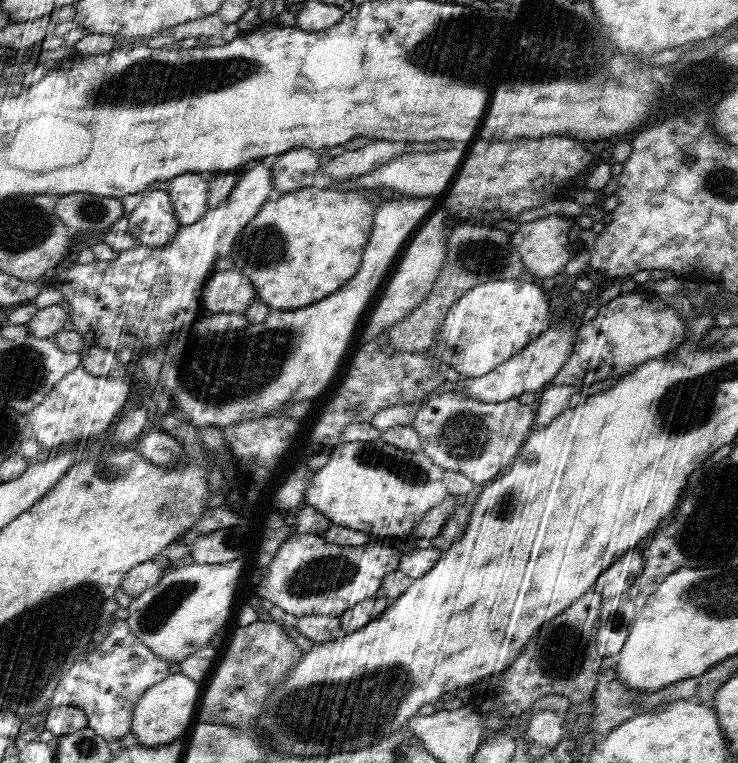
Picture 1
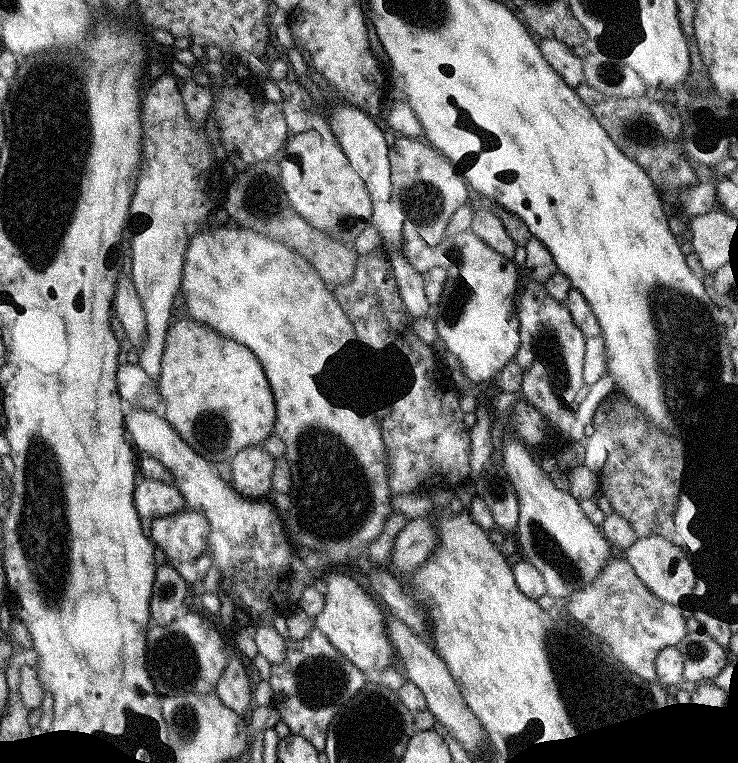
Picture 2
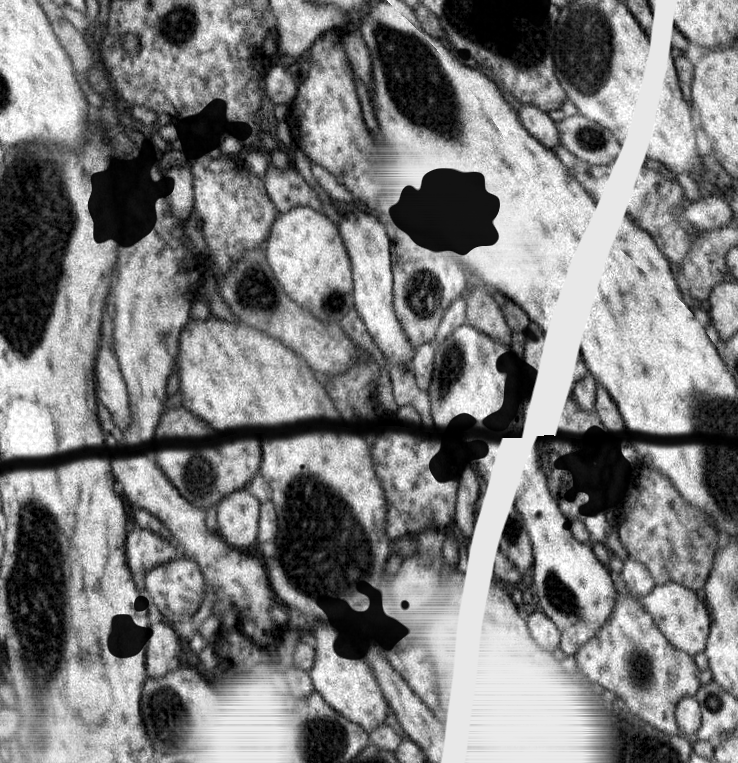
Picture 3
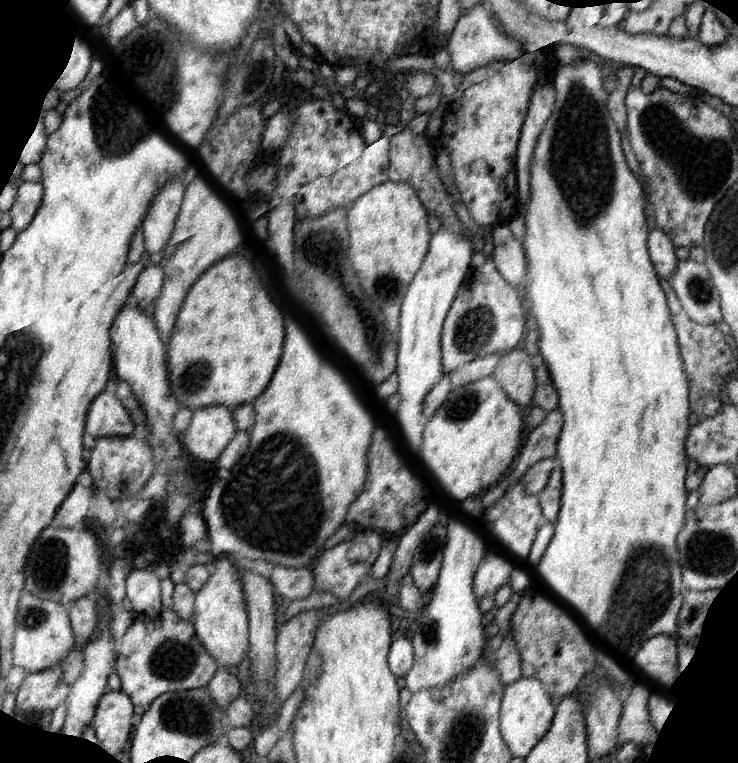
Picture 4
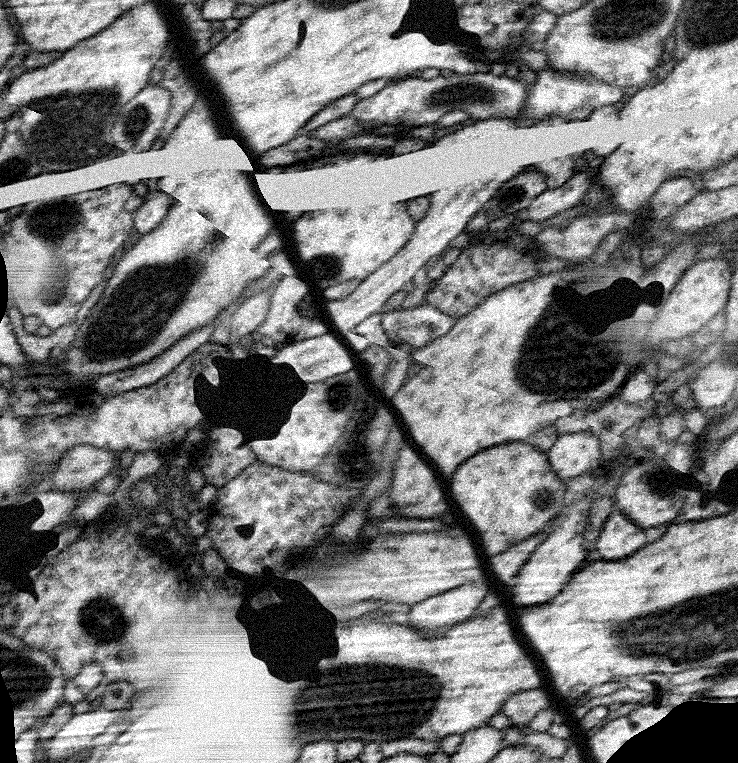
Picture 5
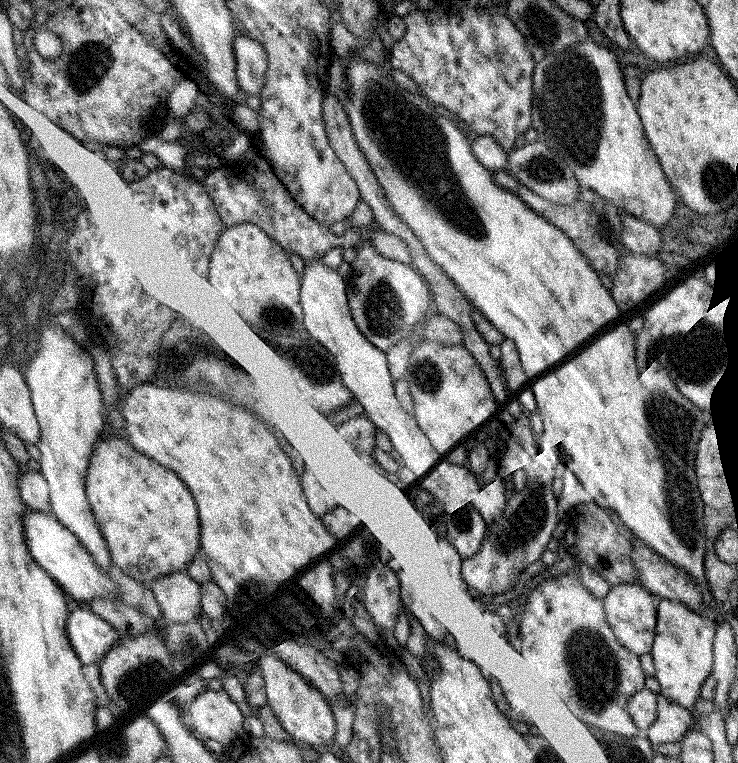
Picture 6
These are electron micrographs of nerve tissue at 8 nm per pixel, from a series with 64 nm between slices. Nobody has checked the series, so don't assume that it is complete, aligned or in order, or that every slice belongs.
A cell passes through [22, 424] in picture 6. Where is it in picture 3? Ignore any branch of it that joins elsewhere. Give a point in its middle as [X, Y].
[113, 390]

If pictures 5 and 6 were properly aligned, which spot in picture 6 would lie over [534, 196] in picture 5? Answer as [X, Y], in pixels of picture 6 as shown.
[456, 546]

